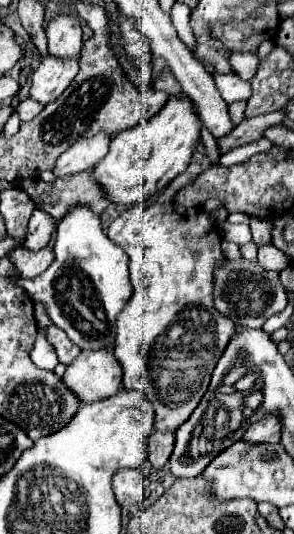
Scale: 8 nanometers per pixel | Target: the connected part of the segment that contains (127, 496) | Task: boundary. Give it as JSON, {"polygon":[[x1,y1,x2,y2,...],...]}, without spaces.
{"polygon":[[120,470,112,476,112,490,120,506,132,506,144,500,144,474,142,470]]}

